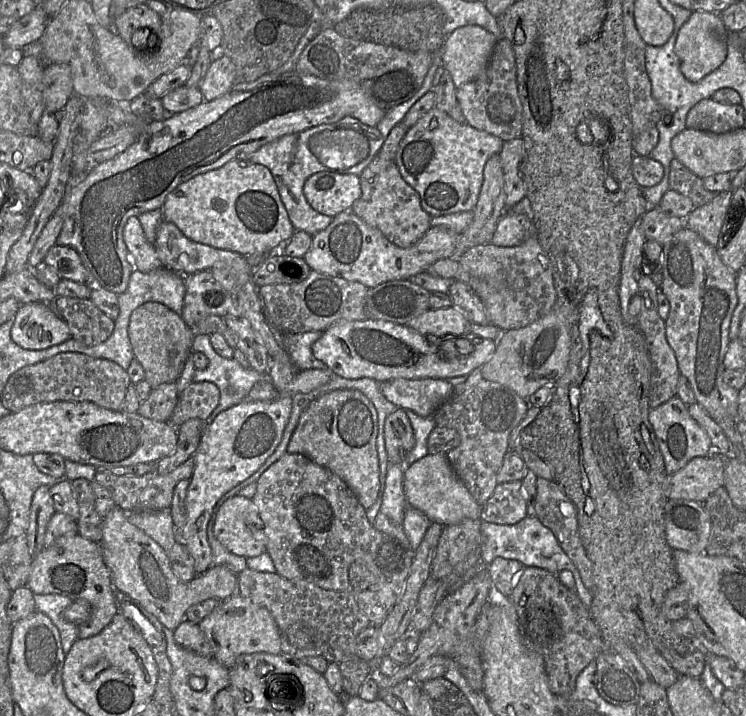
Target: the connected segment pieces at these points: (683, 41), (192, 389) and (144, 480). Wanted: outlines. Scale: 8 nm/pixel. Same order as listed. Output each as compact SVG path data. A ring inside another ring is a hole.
M692 11L690 18L681 27L675 53L680 61L680 70L690 82L699 82L722 65L727 56L726 29L720 14Z
M192 382L178 397L177 405L169 419L169 424L179 427L191 418L205 421L218 406L220 390L211 382Z
M191 456L171 472L160 475L155 471L145 475L115 475L109 472L97 472L94 480L104 486L111 494L115 505L126 511L157 511L168 509L173 499L175 486L180 480L189 479L194 469L194 457Z

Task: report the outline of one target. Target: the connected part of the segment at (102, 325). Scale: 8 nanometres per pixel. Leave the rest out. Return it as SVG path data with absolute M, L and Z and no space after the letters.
M57 296L51 306L67 323L71 339L87 346L105 342L113 332L115 321L101 311L90 298Z

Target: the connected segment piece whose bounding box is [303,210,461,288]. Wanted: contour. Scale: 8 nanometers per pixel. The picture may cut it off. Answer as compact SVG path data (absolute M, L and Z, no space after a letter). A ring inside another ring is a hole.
M351 210L333 217L330 225L312 236L312 244L303 259L312 271L348 281L358 281L368 288L395 280L409 280L425 272L438 260L456 257L461 233L442 227L430 227L412 246L402 248L390 242L378 229L366 224Z

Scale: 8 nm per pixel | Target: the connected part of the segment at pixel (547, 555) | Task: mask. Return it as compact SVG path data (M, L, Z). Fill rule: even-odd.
M528 514L527 517L513 525L501 525L483 521L481 522L481 534L480 565L490 565L495 558L502 557L518 560L525 567L543 568L553 574L557 574L561 570L569 570L575 579L574 590L581 601L590 608L592 592L583 583L578 569L563 551L553 532L545 527L536 516Z

